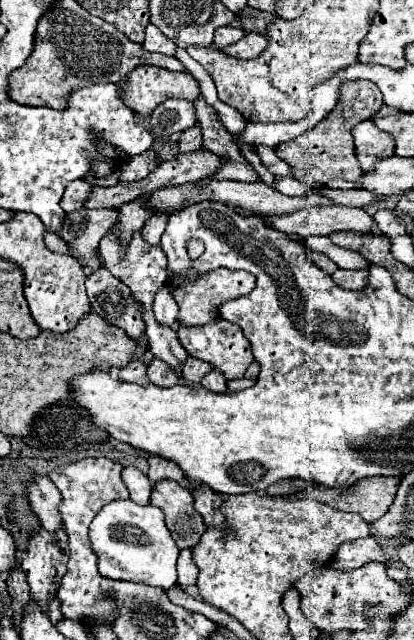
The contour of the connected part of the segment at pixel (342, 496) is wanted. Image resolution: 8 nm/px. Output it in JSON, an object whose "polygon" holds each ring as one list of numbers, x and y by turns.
{"polygon":[[370,477,360,479,358,483,354,483,354,487,348,487,346,491,312,487,308,489,308,495,334,509,358,513,366,523,372,523,380,519,392,505,398,483,398,477]]}

